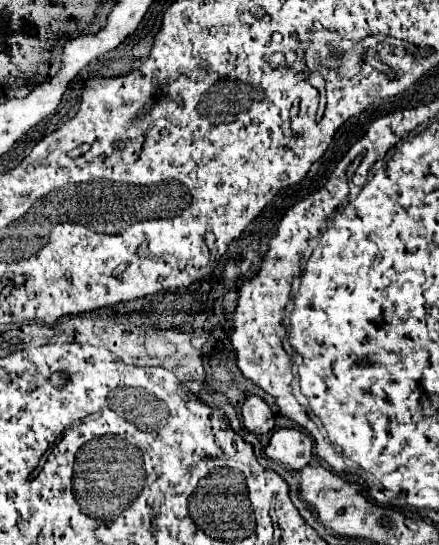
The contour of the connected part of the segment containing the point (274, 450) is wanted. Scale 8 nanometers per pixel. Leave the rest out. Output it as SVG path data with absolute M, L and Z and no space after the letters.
M277 430L273 432L265 454L271 460L277 460L289 468L301 470L303 466L309 464L311 454L313 454L313 442L305 432L299 430Z

